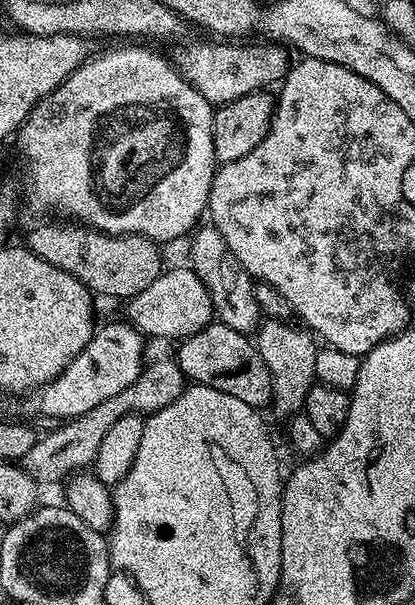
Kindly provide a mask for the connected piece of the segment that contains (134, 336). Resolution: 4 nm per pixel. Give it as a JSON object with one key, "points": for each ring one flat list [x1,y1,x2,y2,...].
{"points":[[115,321,112,325,100,324,81,351,81,355,73,358,63,368,61,375,54,377,48,385,30,390,22,398,24,411,40,413,43,417,70,419,77,415,85,415,85,411,97,407,97,403,125,391,125,387,129,387,129,383,137,379,144,367,145,338,134,325,120,321]]}

